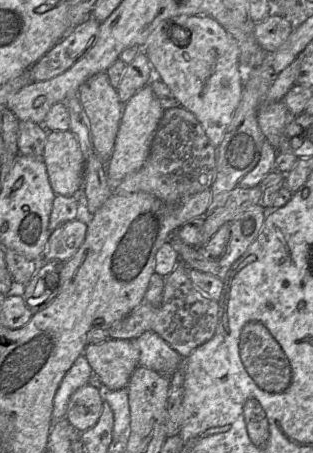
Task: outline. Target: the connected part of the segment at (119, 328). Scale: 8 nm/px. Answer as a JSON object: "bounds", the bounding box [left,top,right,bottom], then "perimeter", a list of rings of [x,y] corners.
{"bounds":[108,260,219,358],"perimeter":[[[181,260],[165,277],[161,303],[154,307],[144,301],[122,320],[108,328],[113,339],[135,340],[146,331],[160,335],[182,358],[187,358],[198,346],[210,340],[219,322],[219,301],[204,295],[192,283],[190,268]]]}

